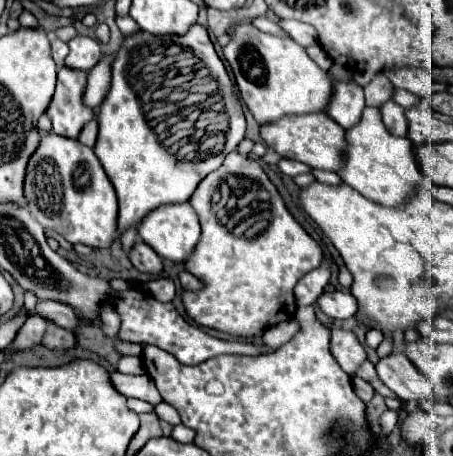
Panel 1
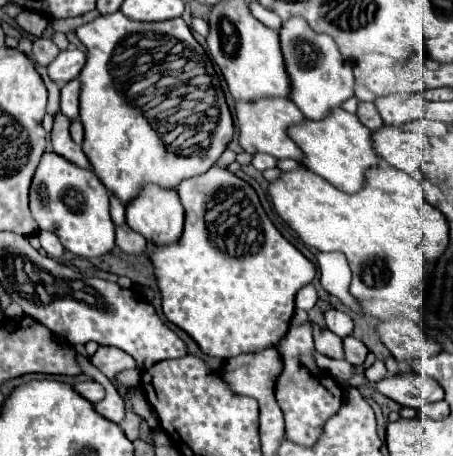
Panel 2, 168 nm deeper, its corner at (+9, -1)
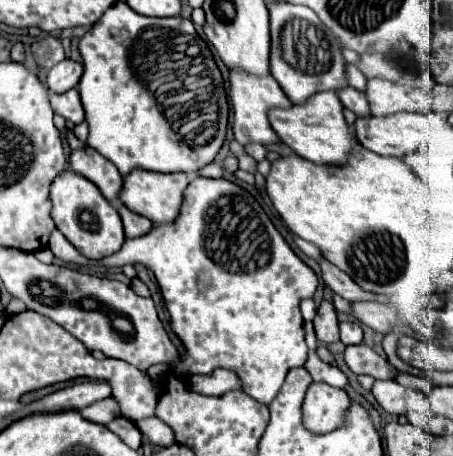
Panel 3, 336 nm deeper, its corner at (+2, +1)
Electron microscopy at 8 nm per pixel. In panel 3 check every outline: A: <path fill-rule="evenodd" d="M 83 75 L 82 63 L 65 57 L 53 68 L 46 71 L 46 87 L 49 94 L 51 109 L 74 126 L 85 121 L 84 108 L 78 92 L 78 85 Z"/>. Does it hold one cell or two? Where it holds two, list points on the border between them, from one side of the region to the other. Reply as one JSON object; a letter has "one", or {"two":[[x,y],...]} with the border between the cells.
{"A":{"two":[[77,87],[71,87],[63,93],[50,92]]}}

